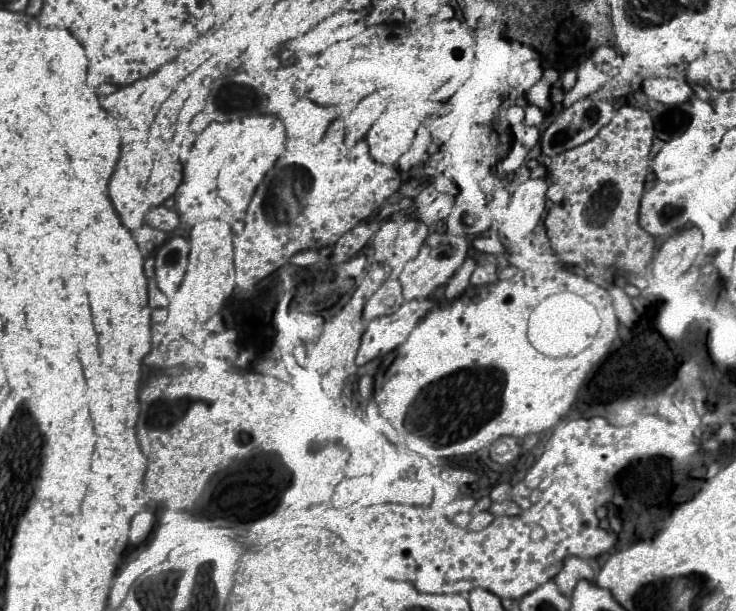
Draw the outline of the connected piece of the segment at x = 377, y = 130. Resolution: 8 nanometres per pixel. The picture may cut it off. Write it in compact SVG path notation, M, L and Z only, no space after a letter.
M386 109L366 135L370 155L378 163L394 165L412 145L418 127L420 119L410 109Z

